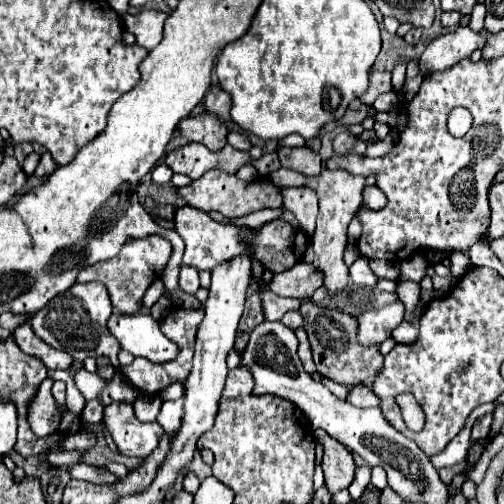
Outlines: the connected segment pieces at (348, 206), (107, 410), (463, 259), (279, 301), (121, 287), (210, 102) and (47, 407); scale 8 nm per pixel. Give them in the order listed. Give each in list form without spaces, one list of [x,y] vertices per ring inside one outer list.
[[[279,168],[273,174],[269,174],[269,180],[277,184],[279,188],[291,188],[291,186],[309,186],[319,196],[319,218],[317,228],[313,234],[313,250],[315,260],[313,266],[319,268],[325,274],[325,286],[329,288],[331,296],[337,294],[341,288],[345,288],[349,280],[349,268],[345,265],[343,252],[347,246],[347,229],[356,216],[356,213],[363,206],[363,188],[365,188],[365,176],[349,174],[345,170],[323,170],[319,176],[303,176],[295,170]]]
[[[113,402],[104,408],[103,422],[111,432],[121,454],[145,460],[163,436],[163,428],[157,422],[139,422],[129,402]]]
[[[463,252],[452,253],[449,260],[449,270],[451,270],[451,276],[455,276],[455,278],[463,276],[463,274],[465,274],[465,270],[471,266],[469,257]]]
[[[269,288],[261,290],[261,302],[263,302],[263,312],[267,320],[281,320],[285,312],[299,310],[303,304],[303,300],[297,300],[297,298],[281,298],[269,292]]]
[[[147,236],[147,238],[139,238],[139,240],[127,240],[125,248],[121,248],[121,252],[113,260],[105,260],[101,264],[83,268],[77,276],[77,282],[105,284],[113,308],[123,314],[135,314],[141,308],[141,298],[143,298],[145,290],[163,274],[169,258],[171,258],[171,242],[167,238]]]
[[[215,84],[215,86],[205,94],[203,104],[205,104],[205,110],[215,112],[221,120],[225,120],[225,122],[229,122],[229,120],[231,120],[231,118],[229,118],[229,110],[231,110],[231,96],[229,96],[225,90],[221,90],[221,86],[219,86],[219,84]]]
[[[45,378],[41,382],[39,392],[37,392],[35,400],[31,402],[29,414],[27,414],[27,422],[33,430],[33,434],[39,438],[55,434],[57,426],[59,426],[59,418],[57,418],[59,414],[57,414],[55,402],[53,402],[53,396],[51,396],[51,386],[53,386],[53,380],[49,380],[49,378]]]

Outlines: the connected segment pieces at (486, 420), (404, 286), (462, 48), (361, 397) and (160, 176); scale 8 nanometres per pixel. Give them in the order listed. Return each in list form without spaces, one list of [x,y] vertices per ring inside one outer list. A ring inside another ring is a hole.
[[[485,414],[481,416],[475,424],[473,424],[473,432],[471,432],[471,440],[483,440],[489,436],[491,432],[491,424],[493,424],[493,414]]]
[[[403,280],[397,286],[399,300],[405,304],[405,320],[413,320],[417,314],[417,304],[419,304],[419,284],[413,280]]]
[[[459,26],[453,32],[447,32],[443,36],[437,36],[423,56],[419,58],[419,68],[423,76],[429,76],[433,72],[443,72],[451,68],[453,64],[469,58],[475,50],[485,48],[485,38],[481,32],[471,32],[465,26]]]
[[[357,386],[349,392],[347,396],[347,402],[351,402],[353,406],[359,406],[359,408],[371,408],[371,406],[379,406],[379,400],[377,400],[377,394],[369,388],[369,386]]]
[[[157,164],[157,166],[153,168],[153,172],[151,172],[153,182],[169,182],[171,176],[173,176],[173,172],[171,172],[165,164]]]

